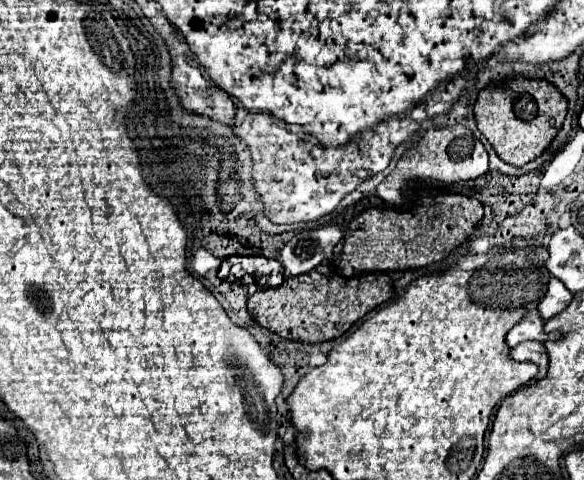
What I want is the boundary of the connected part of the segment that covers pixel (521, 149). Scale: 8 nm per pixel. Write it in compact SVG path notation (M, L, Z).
M518 77L506 81L506 85L498 89L488 87L480 91L474 103L474 115L480 133L488 139L496 155L514 167L534 161L548 149L548 145L558 135L566 113L568 101L552 83Z

